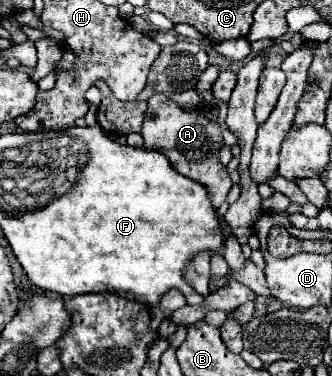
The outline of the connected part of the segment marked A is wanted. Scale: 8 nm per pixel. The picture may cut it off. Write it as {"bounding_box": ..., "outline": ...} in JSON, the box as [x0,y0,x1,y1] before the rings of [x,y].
{"bounding_box":[141,93,233,207],"outline":[[[155,93],[149,99],[149,107],[147,107],[147,113],[143,119],[143,127],[141,127],[141,135],[145,139],[145,147],[157,149],[163,155],[167,155],[171,165],[181,175],[207,185],[215,207],[219,207],[227,199],[227,193],[233,187],[233,181],[229,177],[227,165],[223,165],[219,161],[219,149],[223,147],[221,125],[217,121],[211,121],[205,115],[205,107],[199,107],[195,111],[185,111],[175,101],[171,101],[167,95]]]}

